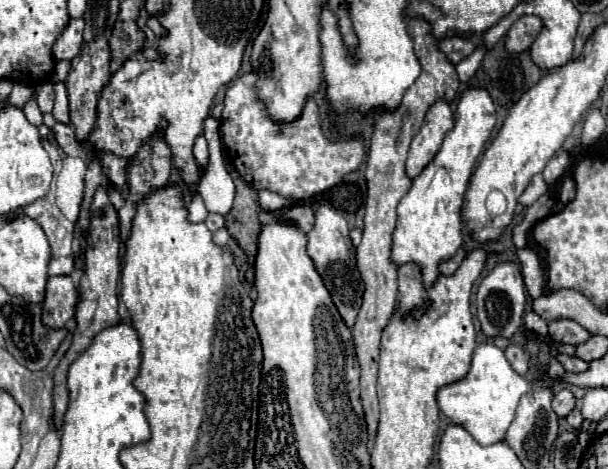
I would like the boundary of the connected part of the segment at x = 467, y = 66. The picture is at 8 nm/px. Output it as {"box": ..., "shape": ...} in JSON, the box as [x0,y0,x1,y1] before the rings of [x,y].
{"box":[456,43,486,81],"shape":[[[480,43],[476,49],[474,49],[474,53],[472,55],[468,55],[466,59],[462,59],[462,63],[458,63],[456,65],[456,71],[458,71],[458,77],[460,77],[460,81],[468,81],[472,75],[474,75],[474,71],[478,69],[478,65],[480,65],[480,61],[482,61],[482,57],[486,55],[486,45],[484,43]]]}

